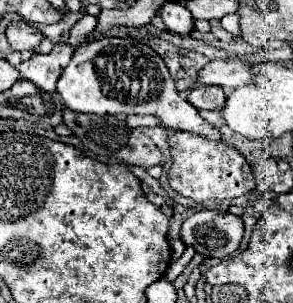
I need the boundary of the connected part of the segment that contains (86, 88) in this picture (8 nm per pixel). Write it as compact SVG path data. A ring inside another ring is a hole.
M102 37L78 47L56 83L56 93L68 109L78 113L100 115L96 109L104 109L104 115L156 115L166 129L188 131L210 141L222 141L218 129L208 129L208 123L200 117L198 109L178 95L162 57L140 41ZM98 57L102 57L104 63L98 65Z

